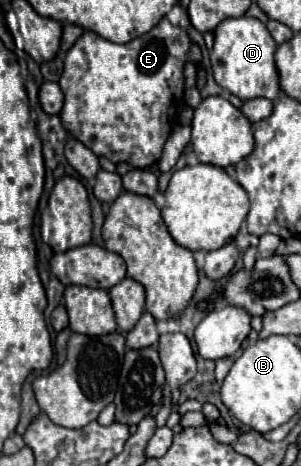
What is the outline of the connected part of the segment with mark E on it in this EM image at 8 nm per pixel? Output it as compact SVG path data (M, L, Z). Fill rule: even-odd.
M162 18L150 32L130 40L128 44L114 44L110 40L104 40L102 36L94 34L94 32L84 32L76 44L68 50L66 58L64 58L64 72L62 72L62 78L60 78L60 86L62 86L62 92L64 92L64 108L60 112L60 120L62 120L62 126L64 130L80 140L84 146L88 146L96 156L104 156L108 158L110 162L118 164L118 162L126 162L126 164L132 164L132 166L156 166L162 158L162 150L164 150L164 144L172 132L172 126L174 126L174 120L176 120L176 110L178 110L178 102L180 98L184 98L184 64L188 62L188 48L190 48L190 38L186 36L186 32L178 26L172 26L166 18Z

